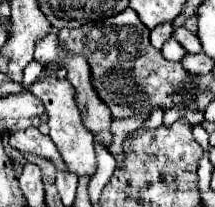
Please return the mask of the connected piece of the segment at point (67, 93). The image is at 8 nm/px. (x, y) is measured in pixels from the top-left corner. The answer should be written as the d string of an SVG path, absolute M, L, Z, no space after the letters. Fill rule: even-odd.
M48 75L48 79L40 79L34 81L28 91L32 95L36 95L44 107L46 107L46 115L48 115L48 127L50 127L50 139L56 143L68 171L76 173L76 175L94 175L96 171L96 157L94 157L94 145L92 145L92 133L84 127L82 121L82 113L78 109L76 103L76 91L70 85L68 79L58 79L56 75Z

